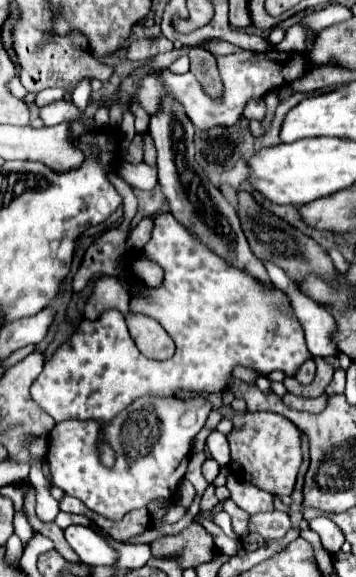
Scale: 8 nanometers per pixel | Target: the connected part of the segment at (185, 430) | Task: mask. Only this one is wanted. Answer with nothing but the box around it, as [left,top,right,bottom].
[46,394,212,520]

